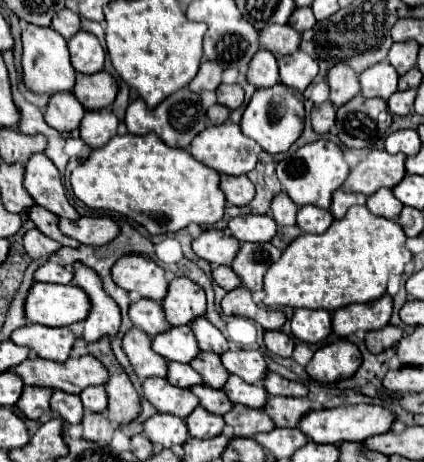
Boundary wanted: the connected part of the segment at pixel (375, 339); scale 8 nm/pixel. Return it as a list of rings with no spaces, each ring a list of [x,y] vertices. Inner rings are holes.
[[[387,324],[385,328],[381,330],[373,330],[373,332],[367,332],[365,334],[365,344],[367,344],[367,350],[373,352],[373,354],[379,354],[383,350],[389,350],[391,346],[395,346],[403,336],[403,330],[393,326],[393,324]]]

